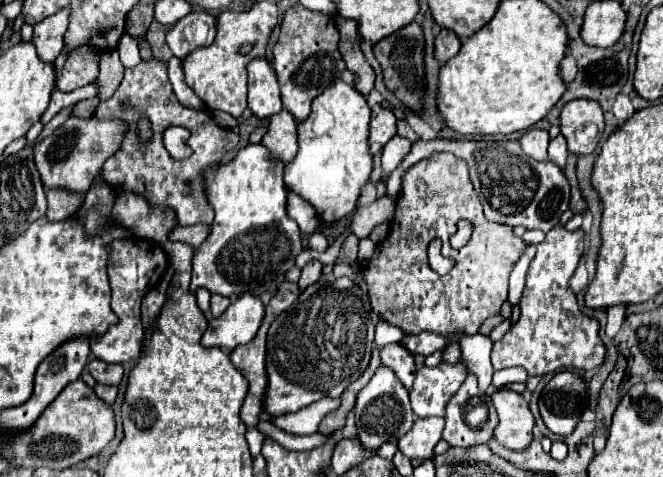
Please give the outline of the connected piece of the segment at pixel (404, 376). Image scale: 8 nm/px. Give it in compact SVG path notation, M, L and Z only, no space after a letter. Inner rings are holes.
M387 344L381 348L381 362L383 366L389 366L397 378L403 382L403 386L411 392L415 382L415 360L409 350L401 344Z

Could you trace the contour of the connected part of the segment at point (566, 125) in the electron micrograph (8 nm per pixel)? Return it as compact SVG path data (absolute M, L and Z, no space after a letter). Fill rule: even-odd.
M571 100L561 110L561 134L567 138L569 152L573 154L593 154L603 136L603 110L599 102L593 100Z

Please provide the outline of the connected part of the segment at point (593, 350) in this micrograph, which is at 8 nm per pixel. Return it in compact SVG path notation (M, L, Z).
M555 226L549 230L547 238L537 246L537 256L527 272L525 290L519 302L521 318L499 342L493 344L491 360L495 370L521 366L529 376L543 376L557 372L559 368L591 370L605 362L607 348L599 338L599 322L579 310L577 298L569 288L569 280L583 254L585 232L581 228L569 232L563 226Z

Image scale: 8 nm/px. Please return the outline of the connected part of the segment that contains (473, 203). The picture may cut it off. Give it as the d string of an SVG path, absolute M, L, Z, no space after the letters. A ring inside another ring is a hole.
M433 154L419 160L403 174L401 192L397 196L397 212L391 220L389 236L381 244L377 244L369 264L363 266L363 280L377 318L401 328L405 334L419 334L423 330L437 334L453 334L455 330L477 334L481 322L493 314L499 314L501 304L507 300L507 280L523 250L525 244L513 234L511 226L485 220L465 162L461 162L453 154ZM459 220L469 220L473 224L473 234L463 248L453 250L449 246L449 236L457 230ZM433 238L441 238L445 256L455 258L455 266L445 276L435 274L427 264L427 246Z

